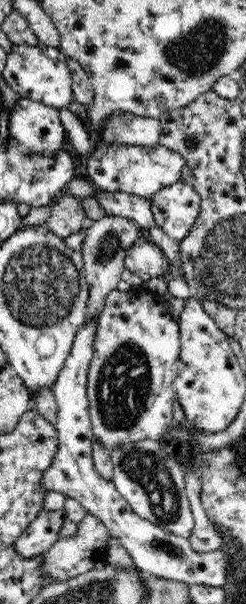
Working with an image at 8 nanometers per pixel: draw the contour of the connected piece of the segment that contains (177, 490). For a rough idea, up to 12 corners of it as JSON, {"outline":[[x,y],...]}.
{"outline":[[161,440],[111,450],[117,492],[141,520],[189,540],[181,464]]}

